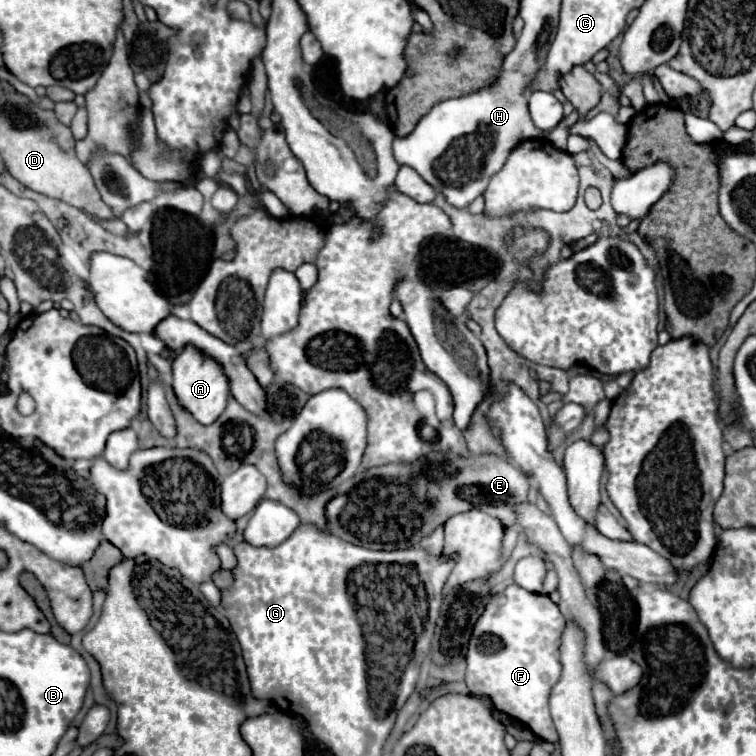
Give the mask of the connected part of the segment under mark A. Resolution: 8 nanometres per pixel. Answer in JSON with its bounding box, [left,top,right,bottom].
[172,344,230,424]

